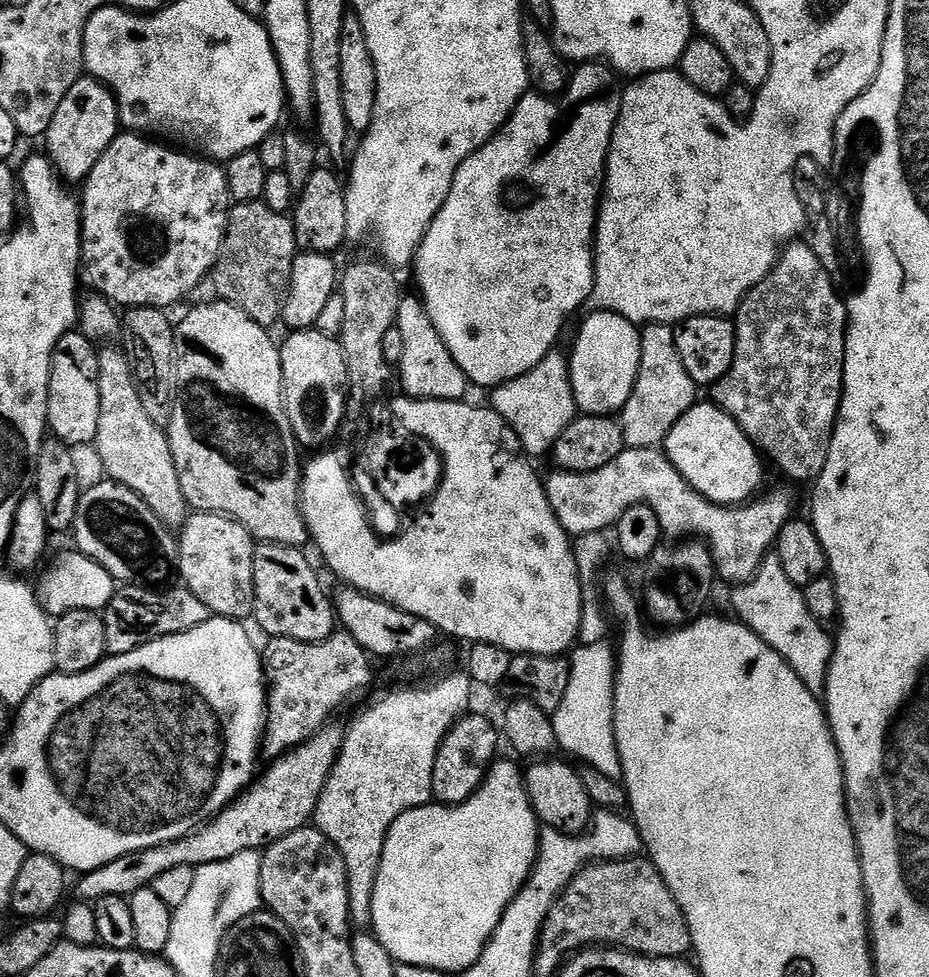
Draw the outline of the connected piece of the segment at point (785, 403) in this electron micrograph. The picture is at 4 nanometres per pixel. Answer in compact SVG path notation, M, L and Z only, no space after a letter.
M793 242L780 253L780 258L776 262L776 267L772 273L758 286L754 286L745 294L740 301L739 308L734 313L734 323L736 325L736 349L734 350L734 362L732 369L726 373L717 384L711 385L711 403L716 404L725 411L730 418L736 420L741 430L749 436L756 447L767 459L772 459L786 475L792 480L801 480L802 483L811 485L826 470L826 458L830 454L830 442L836 429L836 416L840 412L840 400L844 397L844 351L846 350L846 338L848 337L848 306L845 297L836 296L836 288L833 276L828 273L818 262L818 257L814 254L811 243Z

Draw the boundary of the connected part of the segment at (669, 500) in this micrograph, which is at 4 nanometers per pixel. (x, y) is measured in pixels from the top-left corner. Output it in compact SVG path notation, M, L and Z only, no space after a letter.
M625 447L624 452L618 454L614 462L602 466L602 470L556 470L553 473L552 477L544 480L546 498L569 537L607 533L615 529L626 510L635 504L645 504L658 514L660 531L665 537L703 540L712 551L719 579L729 580L732 586L745 584L754 578L762 562L773 551L782 526L786 526L794 516L792 496L784 488L765 491L759 498L739 506L712 504L690 487L659 447Z

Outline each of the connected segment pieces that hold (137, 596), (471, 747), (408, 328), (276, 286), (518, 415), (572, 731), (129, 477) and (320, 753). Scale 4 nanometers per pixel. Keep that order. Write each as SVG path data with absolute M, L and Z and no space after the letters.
M120 586L117 587L116 595L112 601L103 608L104 625L106 626L106 646L108 656L121 656L130 650L140 648L143 644L149 644L151 640L160 640L163 636L173 636L186 630L194 630L205 624L210 618L208 607L189 588L177 586L169 587L167 590L153 590L148 586Z
M465 714L442 737L432 761L432 800L442 804L465 804L480 788L480 783L497 759L496 747L502 736L484 716Z
M405 295L398 306L396 328L402 332L405 350L398 363L398 380L404 383L403 391L416 400L464 400L467 397L470 381L464 377L464 371L454 362L450 350L442 342L438 330L434 330L434 322L430 322L430 314L424 308L424 302L419 295Z
M262 202L233 203L224 244L220 247L220 259L210 273L210 284L212 280L219 299L238 306L238 310L254 318L258 326L271 329L272 323L281 319L297 255L294 226L285 213L270 210L270 206Z
M553 350L526 374L491 389L490 407L508 423L511 435L520 439L519 447L529 457L537 458L551 453L552 447L562 438L566 426L576 421L578 409L568 373L568 356Z
M605 642L594 646L580 646L571 653L570 686L562 706L551 713L552 733L556 735L559 751L569 752L573 761L606 774L606 778L623 781L622 758L614 734L614 694L618 656L613 645Z
M104 346L99 349L100 353L100 365L98 366L98 394L100 395L100 409L98 410L98 434L94 441L94 449L96 448L96 456L100 459L100 464L104 467L103 475L109 480L116 481L117 484L126 486L130 490L134 490L134 494L138 494L142 498L142 502L146 502L146 506L150 506L150 510L154 510L154 514L161 520L163 524L167 524L169 529L176 530L183 525L184 521L188 519L190 515L190 509L186 498L182 494L182 482L178 482L178 470L174 466L174 458L172 457L172 451L170 450L170 442L168 441L168 433L157 421L150 418L150 414L146 414L144 409L144 403L140 397L140 390L138 387L138 381L135 376L132 375L132 361L128 359L128 353L123 347L120 348L108 348L112 346Z
M324 727L305 744L299 744L291 752L285 752L271 761L261 780L260 777L253 779L228 807L191 834L174 842L162 842L162 846L150 846L146 850L114 858L114 862L106 862L106 866L98 866L98 870L83 873L76 888L80 895L77 897L84 902L95 902L111 896L127 898L138 890L151 888L158 874L174 870L174 866L198 869L203 864L234 858L234 854L239 852L263 850L272 841L305 827L316 815L320 795L344 745L345 729L332 727Z

